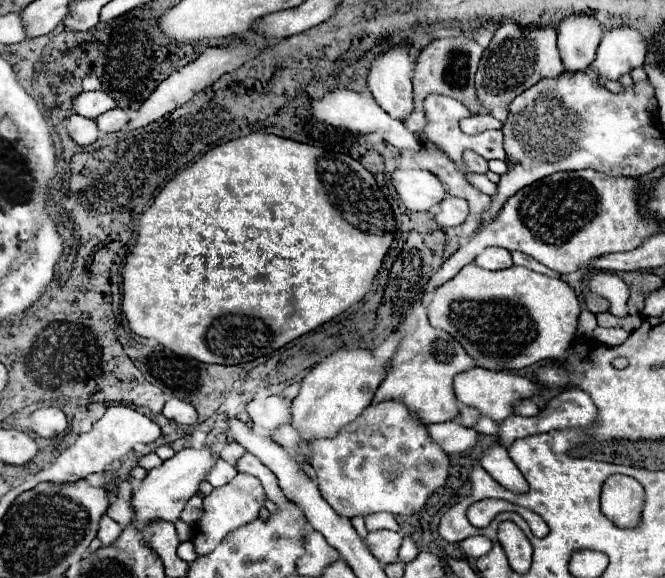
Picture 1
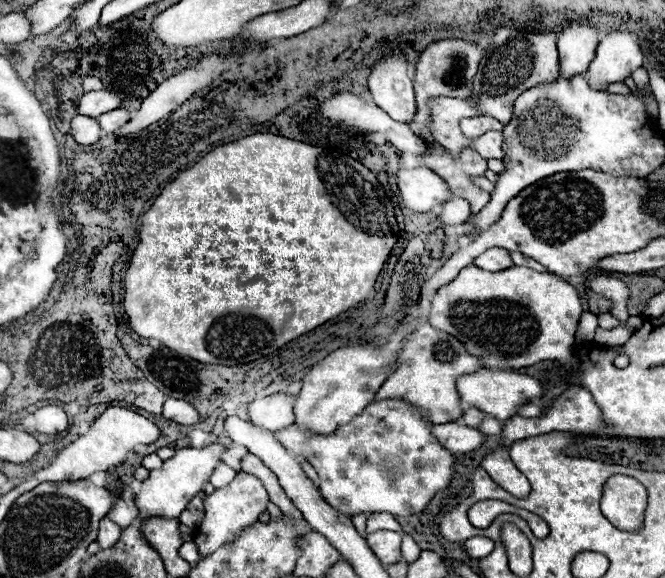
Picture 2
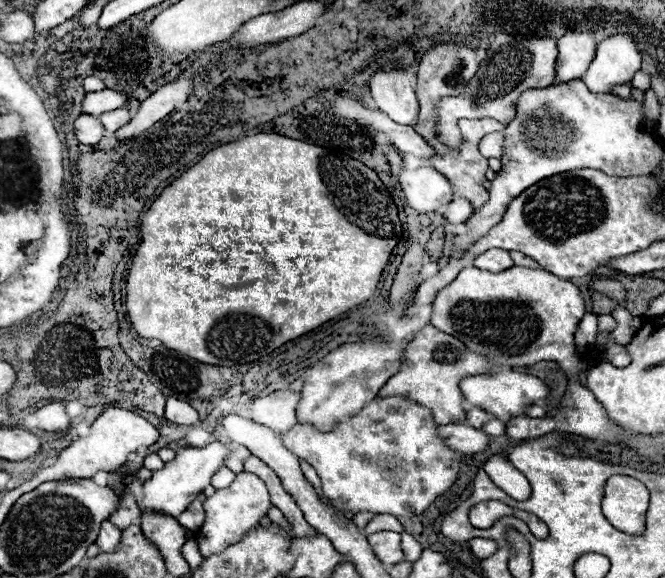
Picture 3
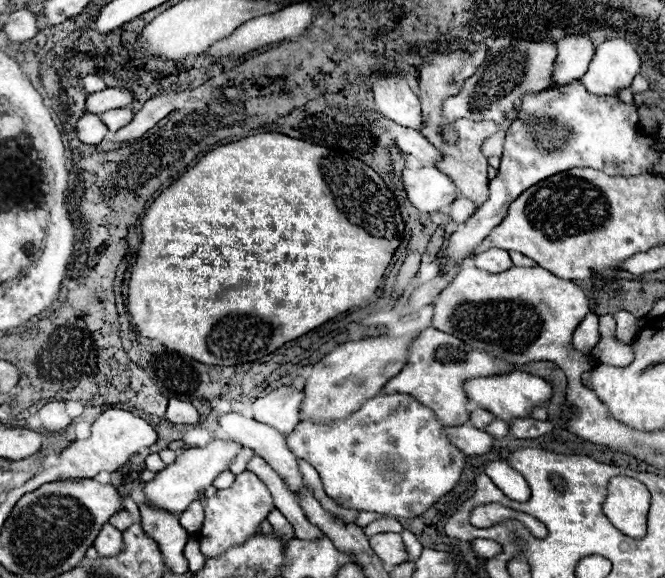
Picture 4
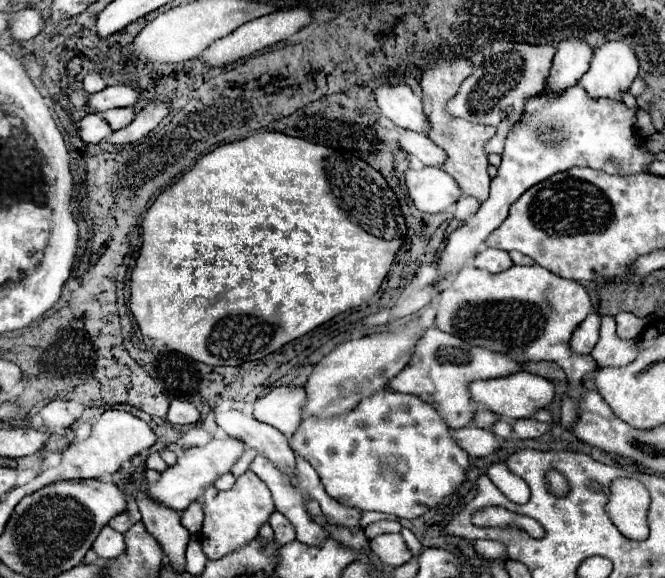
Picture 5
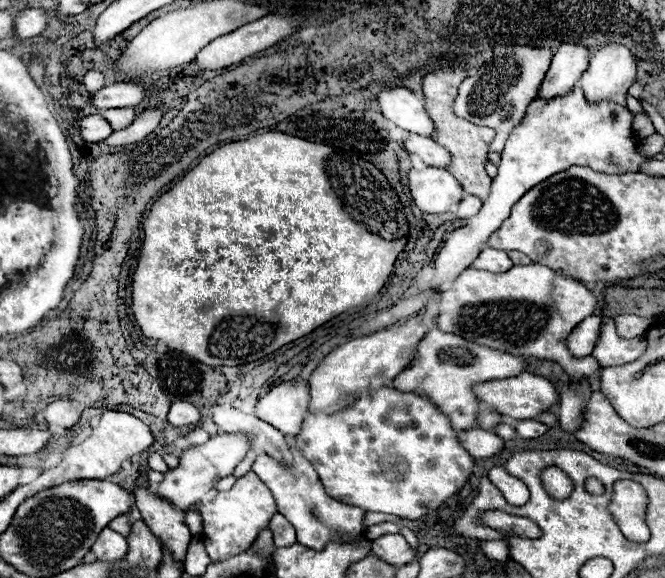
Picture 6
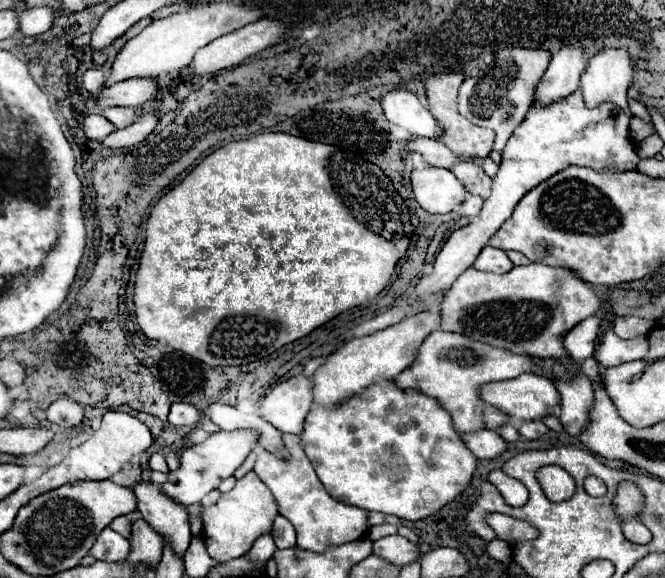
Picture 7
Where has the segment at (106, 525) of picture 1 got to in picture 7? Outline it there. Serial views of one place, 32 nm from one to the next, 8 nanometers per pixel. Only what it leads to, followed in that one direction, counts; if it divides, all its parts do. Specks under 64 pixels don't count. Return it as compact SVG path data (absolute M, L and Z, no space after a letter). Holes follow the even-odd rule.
M104 528L96 544L90 548L90 556L104 562L124 562L128 554L130 554L130 542L110 528Z

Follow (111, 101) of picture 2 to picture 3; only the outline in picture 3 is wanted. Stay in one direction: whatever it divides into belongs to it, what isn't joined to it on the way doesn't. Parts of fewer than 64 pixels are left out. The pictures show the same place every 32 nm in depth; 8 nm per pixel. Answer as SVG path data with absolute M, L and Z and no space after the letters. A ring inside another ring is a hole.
M104 88L100 92L88 92L82 104L82 112L84 114L92 114L92 116L100 116L102 112L114 110L114 108L124 108L128 104L128 94L112 90L112 88Z

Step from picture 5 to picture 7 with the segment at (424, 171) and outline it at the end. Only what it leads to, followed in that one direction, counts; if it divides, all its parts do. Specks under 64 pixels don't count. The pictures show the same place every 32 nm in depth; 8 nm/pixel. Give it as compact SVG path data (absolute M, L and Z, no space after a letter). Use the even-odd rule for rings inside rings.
M424 168L410 174L418 204L430 214L450 214L466 200L468 190L446 168Z

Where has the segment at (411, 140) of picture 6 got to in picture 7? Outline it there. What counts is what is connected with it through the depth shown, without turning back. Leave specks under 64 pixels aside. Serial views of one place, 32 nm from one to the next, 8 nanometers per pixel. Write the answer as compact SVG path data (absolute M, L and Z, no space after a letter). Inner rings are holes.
M414 136L408 146L412 152L420 152L430 166L436 164L440 168L452 168L456 162L460 162L458 154L454 154L446 144L440 144L438 140L432 140L432 138Z

